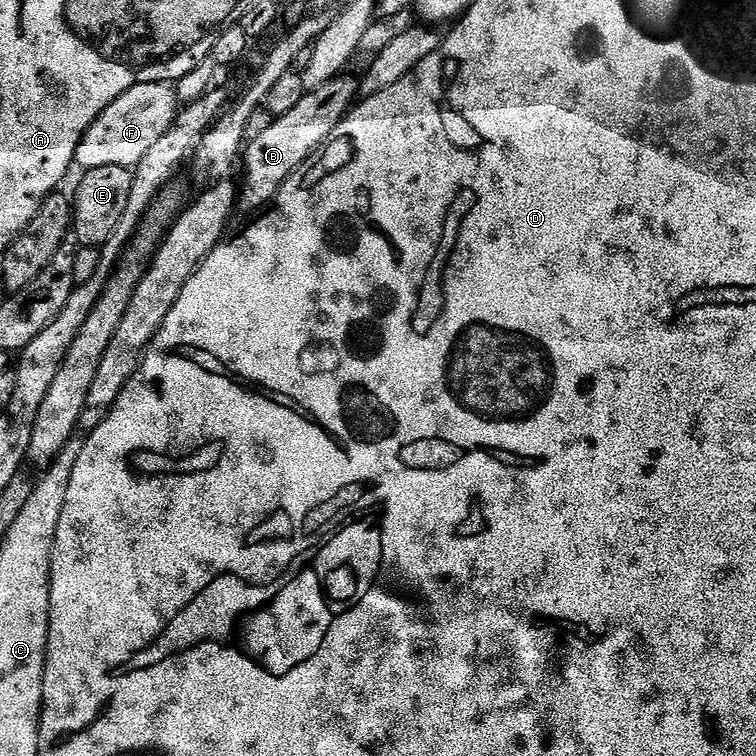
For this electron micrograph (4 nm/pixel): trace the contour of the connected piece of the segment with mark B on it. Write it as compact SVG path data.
M341 74L335 80L305 91L302 102L298 102L294 110L286 110L286 114L273 118L265 132L248 140L242 152L244 185L241 183L238 188L239 211L256 214L267 208L273 198L280 195L286 178L290 178L290 174L294 174L294 170L298 170L298 166L334 134L334 126L349 115L357 96L357 81L352 81L348 74Z

